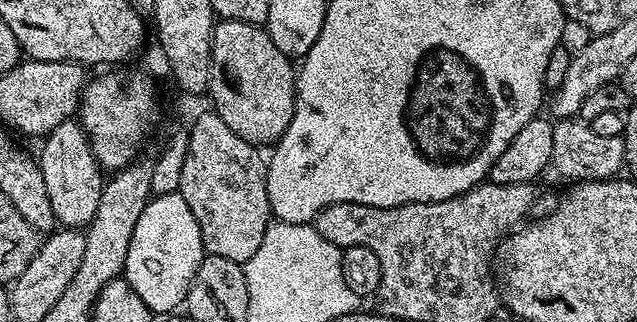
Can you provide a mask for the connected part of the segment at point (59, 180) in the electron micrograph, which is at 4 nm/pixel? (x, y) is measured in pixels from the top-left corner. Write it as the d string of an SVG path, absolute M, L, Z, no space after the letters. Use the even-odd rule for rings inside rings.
M76 120L63 122L43 142L44 147L38 153L38 165L42 180L46 180L46 196L50 196L50 208L54 208L57 223L64 228L87 227L98 212L98 200L102 200L106 178L92 155L84 127Z

